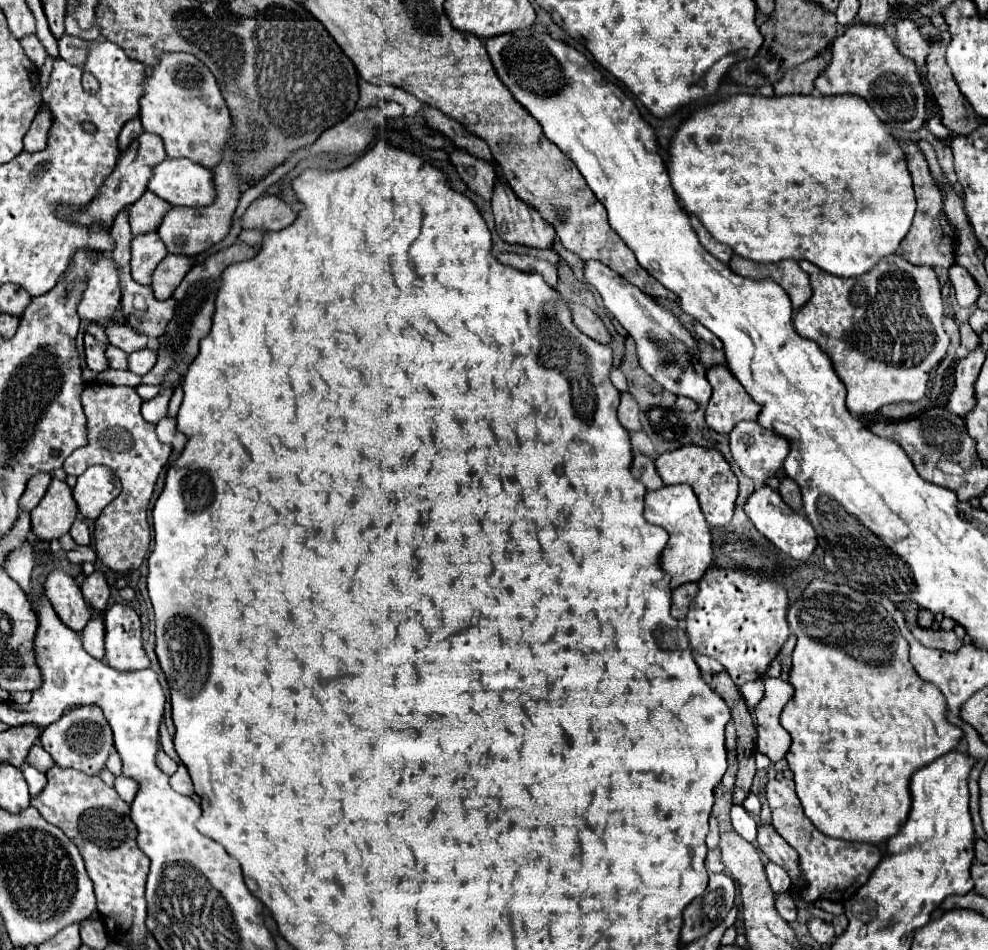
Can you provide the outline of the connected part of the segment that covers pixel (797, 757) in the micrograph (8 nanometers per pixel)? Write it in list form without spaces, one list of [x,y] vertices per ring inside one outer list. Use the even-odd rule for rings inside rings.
[[[812,581],[804,593],[798,597],[798,601],[788,609],[788,623],[792,633],[798,637],[796,649],[792,653],[792,671],[790,671],[790,683],[794,685],[796,693],[794,697],[786,703],[780,723],[782,727],[790,733],[792,743],[786,753],[788,765],[794,771],[794,783],[796,783],[796,795],[802,803],[802,809],[806,817],[824,833],[836,839],[844,841],[864,841],[870,845],[880,845],[894,837],[900,827],[906,823],[908,813],[910,813],[910,777],[916,769],[928,765],[930,761],[950,753],[956,749],[960,743],[964,731],[946,719],[946,707],[944,707],[944,695],[940,695],[940,689],[916,675],[912,671],[912,663],[908,661],[908,641],[900,635],[898,625],[890,617],[890,613],[876,601],[868,599],[864,593],[850,589],[848,585],[836,585],[836,583],[826,583],[826,581]]]

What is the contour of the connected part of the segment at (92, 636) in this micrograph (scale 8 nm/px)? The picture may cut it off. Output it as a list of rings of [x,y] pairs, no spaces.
[[[92,617],[84,627],[84,631],[80,633],[80,637],[82,637],[84,649],[92,657],[104,659],[104,619],[102,617]]]

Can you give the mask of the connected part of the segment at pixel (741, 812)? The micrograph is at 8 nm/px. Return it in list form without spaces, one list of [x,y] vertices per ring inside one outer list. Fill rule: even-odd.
[[[734,805],[730,811],[730,817],[732,817],[732,825],[734,825],[736,833],[740,837],[744,837],[746,841],[754,843],[756,841],[756,829],[758,829],[756,819],[742,805]]]

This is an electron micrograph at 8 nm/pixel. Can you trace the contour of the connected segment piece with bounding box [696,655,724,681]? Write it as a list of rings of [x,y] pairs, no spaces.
[[[698,655],[698,657],[696,657],[696,663],[698,663],[698,667],[700,667],[700,671],[702,671],[702,677],[704,677],[706,681],[710,681],[710,675],[724,671],[724,667],[722,667],[716,659],[712,659],[712,657]]]

